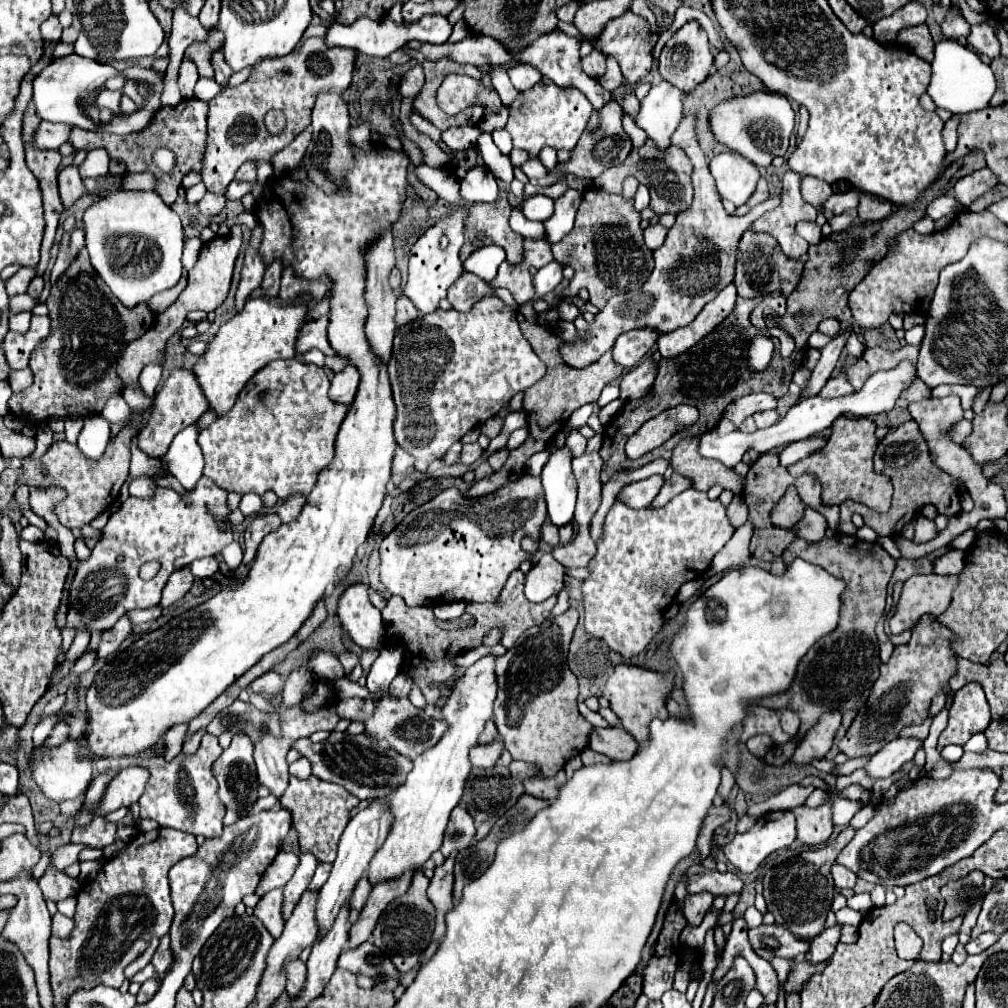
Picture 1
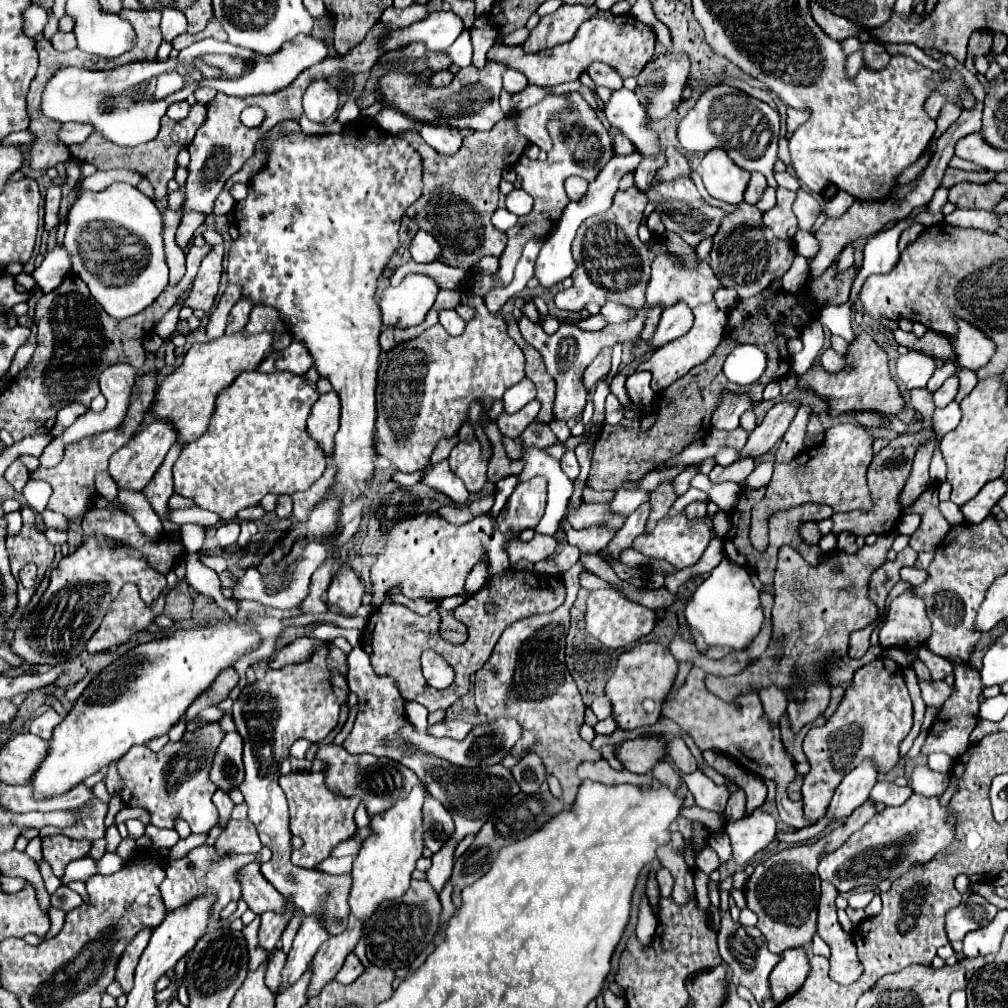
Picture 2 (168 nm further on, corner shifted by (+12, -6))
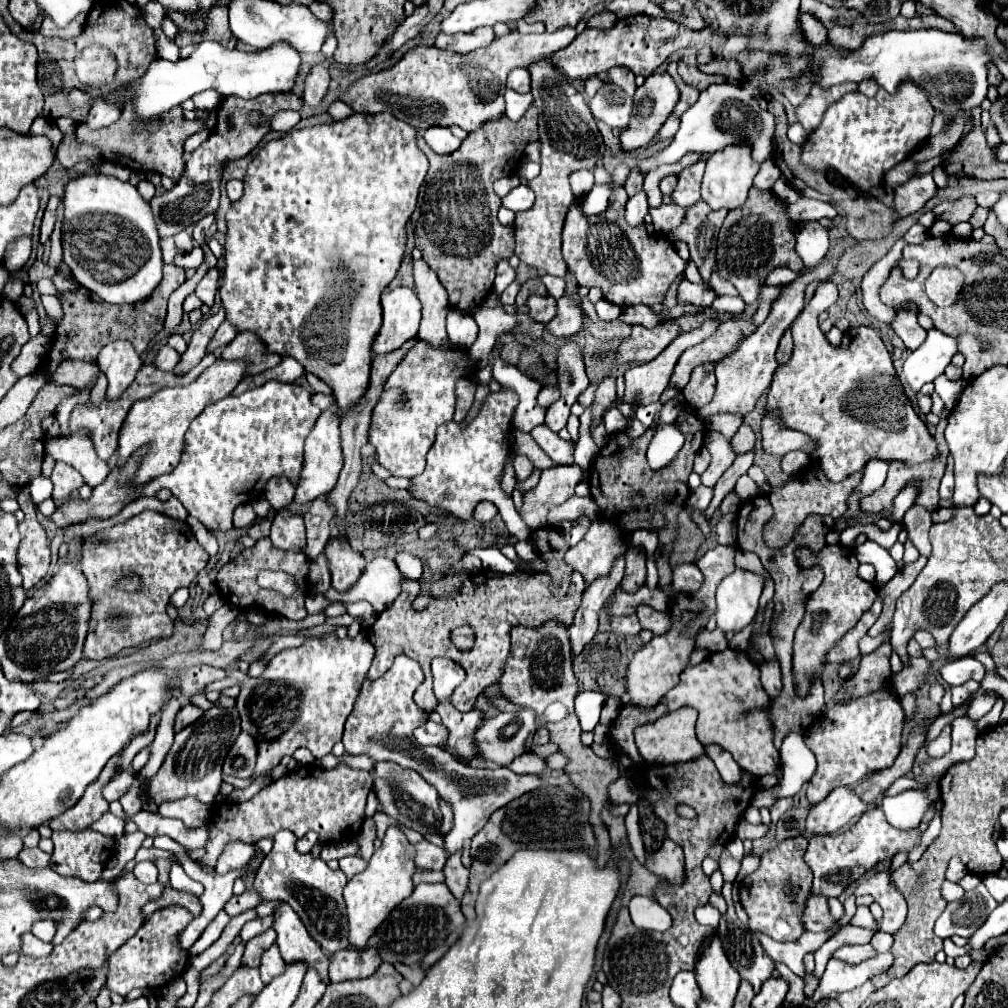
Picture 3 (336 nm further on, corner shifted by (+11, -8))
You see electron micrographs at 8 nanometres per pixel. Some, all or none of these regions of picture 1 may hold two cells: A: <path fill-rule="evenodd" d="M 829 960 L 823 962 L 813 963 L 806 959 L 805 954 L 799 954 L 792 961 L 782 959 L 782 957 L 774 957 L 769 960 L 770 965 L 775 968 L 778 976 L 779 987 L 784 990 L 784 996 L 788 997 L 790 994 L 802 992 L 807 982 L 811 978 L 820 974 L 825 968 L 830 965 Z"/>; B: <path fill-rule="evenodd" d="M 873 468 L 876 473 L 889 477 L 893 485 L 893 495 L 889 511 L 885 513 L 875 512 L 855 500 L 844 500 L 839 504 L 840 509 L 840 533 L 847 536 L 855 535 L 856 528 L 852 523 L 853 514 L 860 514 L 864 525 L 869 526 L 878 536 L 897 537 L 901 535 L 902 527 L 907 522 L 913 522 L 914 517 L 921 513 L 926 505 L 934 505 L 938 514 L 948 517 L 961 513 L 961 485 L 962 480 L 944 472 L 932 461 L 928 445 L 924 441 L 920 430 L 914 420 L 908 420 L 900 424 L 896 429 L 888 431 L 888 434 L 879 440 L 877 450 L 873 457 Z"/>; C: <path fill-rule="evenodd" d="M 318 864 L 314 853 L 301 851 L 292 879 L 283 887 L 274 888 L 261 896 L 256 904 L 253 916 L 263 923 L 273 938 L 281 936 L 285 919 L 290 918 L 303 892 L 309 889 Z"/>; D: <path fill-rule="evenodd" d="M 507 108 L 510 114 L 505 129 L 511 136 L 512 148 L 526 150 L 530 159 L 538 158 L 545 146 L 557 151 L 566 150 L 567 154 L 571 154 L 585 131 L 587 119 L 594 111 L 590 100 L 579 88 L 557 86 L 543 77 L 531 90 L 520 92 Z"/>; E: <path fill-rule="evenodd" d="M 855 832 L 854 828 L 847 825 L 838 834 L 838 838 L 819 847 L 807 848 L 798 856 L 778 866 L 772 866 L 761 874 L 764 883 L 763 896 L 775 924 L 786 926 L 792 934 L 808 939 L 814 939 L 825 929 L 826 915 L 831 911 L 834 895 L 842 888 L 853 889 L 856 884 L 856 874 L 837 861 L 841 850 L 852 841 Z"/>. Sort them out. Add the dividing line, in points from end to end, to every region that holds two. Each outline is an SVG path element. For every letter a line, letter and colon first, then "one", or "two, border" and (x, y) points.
A: two, border (791, 961), (787, 978), (779, 986)
B: one
C: two, border (283, 887), (281, 913), (284, 919)
D: one
E: two, border (836, 861), (830, 866), (830, 873), (837, 890)

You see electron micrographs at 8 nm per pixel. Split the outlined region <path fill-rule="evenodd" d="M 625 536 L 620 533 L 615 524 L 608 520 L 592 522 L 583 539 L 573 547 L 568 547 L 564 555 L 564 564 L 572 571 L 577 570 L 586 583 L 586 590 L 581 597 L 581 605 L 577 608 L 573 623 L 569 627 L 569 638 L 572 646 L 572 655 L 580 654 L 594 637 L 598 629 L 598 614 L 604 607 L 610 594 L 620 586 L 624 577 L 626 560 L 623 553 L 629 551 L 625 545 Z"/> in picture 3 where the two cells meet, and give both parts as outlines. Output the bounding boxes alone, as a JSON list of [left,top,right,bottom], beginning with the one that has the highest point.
[[564,519,629,585],[568,555,625,656]]

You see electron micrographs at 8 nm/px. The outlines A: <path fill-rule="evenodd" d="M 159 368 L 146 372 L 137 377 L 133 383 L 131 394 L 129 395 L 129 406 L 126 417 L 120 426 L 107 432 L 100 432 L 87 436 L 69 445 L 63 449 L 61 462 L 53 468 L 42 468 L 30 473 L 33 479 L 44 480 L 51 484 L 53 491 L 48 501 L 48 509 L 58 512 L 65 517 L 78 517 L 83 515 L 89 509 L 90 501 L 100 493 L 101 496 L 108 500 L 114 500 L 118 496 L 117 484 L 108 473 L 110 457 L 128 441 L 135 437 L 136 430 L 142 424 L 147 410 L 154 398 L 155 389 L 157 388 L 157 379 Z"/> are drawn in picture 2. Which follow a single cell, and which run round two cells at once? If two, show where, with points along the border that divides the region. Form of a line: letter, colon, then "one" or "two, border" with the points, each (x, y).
A: two, border (107, 471), (100, 471), (94, 476), (94, 486), (97, 492)

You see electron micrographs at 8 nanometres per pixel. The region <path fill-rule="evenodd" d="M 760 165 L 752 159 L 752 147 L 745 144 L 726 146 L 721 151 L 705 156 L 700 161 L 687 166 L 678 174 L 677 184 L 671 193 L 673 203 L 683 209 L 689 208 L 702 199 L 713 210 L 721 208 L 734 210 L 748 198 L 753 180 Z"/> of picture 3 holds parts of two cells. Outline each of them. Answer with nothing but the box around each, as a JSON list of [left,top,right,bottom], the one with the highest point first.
[[700,144,760,211],[670,158,706,209]]

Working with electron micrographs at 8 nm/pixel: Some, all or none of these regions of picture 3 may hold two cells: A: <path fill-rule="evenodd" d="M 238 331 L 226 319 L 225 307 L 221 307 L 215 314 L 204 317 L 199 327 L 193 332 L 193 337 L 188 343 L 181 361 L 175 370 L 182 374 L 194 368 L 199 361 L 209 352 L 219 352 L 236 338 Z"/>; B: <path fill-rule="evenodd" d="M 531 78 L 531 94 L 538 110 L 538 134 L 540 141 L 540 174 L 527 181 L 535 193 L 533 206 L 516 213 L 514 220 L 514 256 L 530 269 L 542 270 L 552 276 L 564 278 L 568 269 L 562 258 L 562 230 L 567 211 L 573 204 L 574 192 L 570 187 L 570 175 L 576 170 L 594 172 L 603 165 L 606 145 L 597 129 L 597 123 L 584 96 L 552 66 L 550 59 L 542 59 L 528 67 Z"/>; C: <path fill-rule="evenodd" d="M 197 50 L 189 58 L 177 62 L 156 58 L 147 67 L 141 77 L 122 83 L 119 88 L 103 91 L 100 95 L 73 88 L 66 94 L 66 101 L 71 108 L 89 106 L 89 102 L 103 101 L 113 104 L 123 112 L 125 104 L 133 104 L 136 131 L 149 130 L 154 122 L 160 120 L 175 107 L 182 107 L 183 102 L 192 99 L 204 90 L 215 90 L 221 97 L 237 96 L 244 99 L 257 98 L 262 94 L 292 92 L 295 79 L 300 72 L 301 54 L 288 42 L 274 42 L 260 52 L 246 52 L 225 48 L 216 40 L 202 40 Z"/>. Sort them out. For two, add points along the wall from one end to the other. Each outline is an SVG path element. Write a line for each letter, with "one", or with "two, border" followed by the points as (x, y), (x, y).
A: two, border (225, 318), (216, 328), (208, 342), (207, 353)
B: one
C: one

